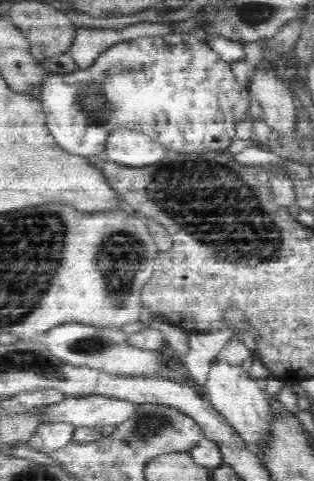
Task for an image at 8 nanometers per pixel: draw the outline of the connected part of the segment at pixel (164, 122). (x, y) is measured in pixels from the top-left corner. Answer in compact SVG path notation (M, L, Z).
M187 31L160 34L165 38L135 38L131 42L115 44L85 70L77 68L72 73L47 72L43 76L44 82L40 87L43 112L47 114L47 126L59 146L72 154L90 156L103 150L114 130L127 127L142 131L154 140L159 138L156 142L176 152L226 152L236 138L236 124L243 117L250 118L249 93L237 84L230 65L216 54L207 40Z

